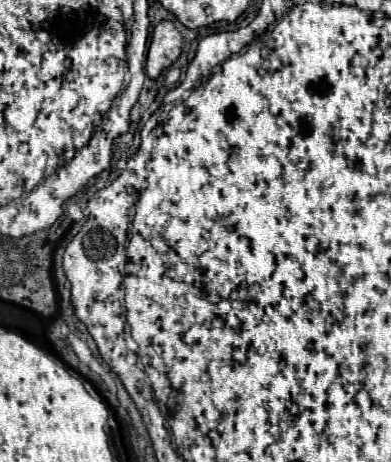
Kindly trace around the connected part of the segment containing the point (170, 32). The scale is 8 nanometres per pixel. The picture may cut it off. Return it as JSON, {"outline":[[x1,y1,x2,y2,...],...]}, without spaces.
{"outline":[[161,21,151,35,149,53,147,53,145,71,151,79,157,79,179,55,183,49,183,37,171,21]]}

